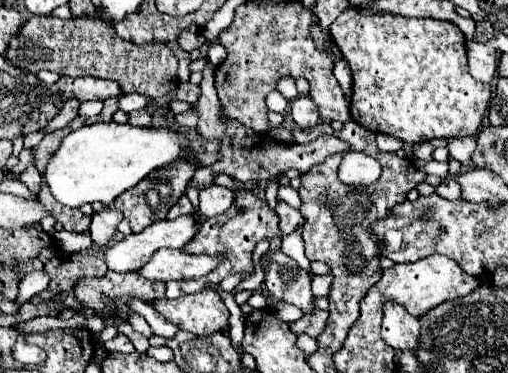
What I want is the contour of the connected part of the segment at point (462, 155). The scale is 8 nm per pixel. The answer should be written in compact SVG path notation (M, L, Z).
M452 137L448 139L448 151L450 151L450 157L458 159L462 163L462 167L468 167L470 165L470 157L472 157L472 151L476 149L476 137Z

